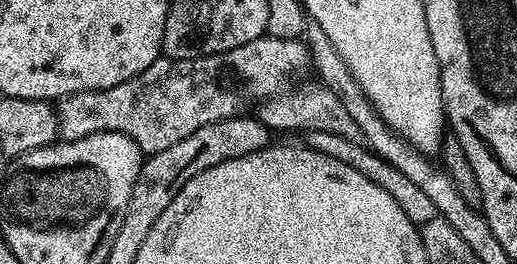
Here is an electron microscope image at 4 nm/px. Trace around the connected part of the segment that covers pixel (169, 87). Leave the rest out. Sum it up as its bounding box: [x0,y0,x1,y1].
[56,34,310,154]

